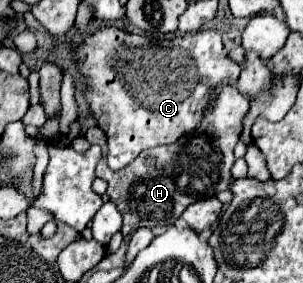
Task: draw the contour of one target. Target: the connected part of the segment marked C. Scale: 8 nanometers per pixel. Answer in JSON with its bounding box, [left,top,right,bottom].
[74,28,242,170]

